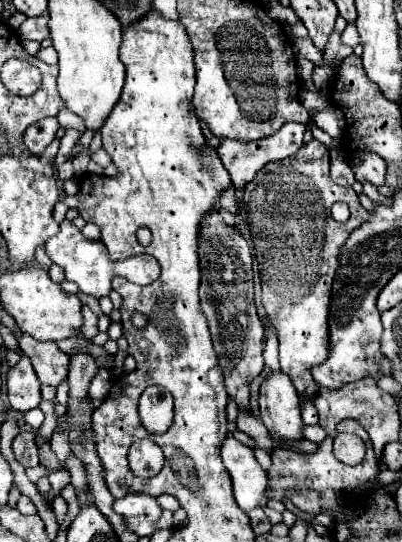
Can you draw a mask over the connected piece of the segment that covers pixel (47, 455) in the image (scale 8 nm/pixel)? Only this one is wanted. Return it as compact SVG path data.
M46 439L42 445L38 445L38 455L40 455L40 465L44 465L44 467L48 467L52 471L62 469L62 463L54 455L54 451L50 449L50 439Z

